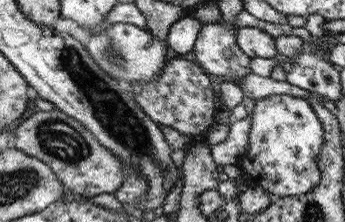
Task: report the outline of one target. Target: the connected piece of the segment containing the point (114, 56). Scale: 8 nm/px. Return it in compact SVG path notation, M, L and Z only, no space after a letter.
M126 23L108 25L106 32L92 35L85 47L109 76L121 81L127 87L132 81L146 83L156 79L159 73L163 72L165 60L171 54L164 41L148 28Z

